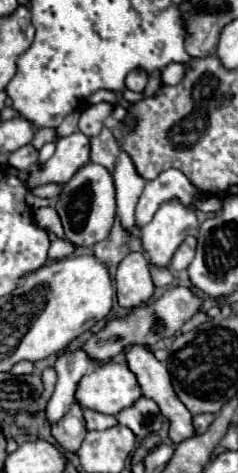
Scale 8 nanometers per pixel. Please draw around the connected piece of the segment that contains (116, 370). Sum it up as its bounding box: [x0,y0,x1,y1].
[76,361,142,415]

